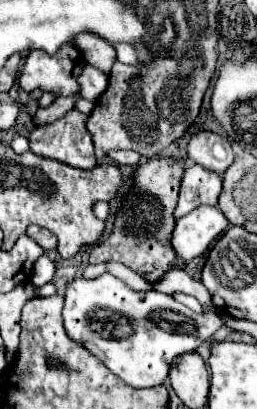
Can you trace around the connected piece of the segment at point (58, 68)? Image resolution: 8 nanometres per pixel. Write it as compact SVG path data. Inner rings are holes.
M65 43L55 55L47 55L35 49L27 55L19 85L25 91L41 87L43 91L55 91L57 95L75 95L75 79L81 71L81 61L71 59L73 43Z

